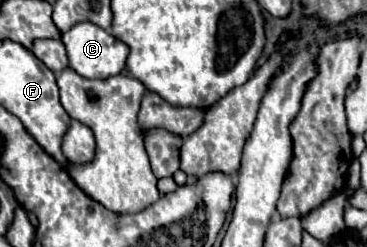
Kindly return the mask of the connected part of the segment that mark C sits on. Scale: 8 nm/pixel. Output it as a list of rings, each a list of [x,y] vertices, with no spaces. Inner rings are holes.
[[[83,21],[83,23],[73,25],[69,31],[65,31],[61,35],[61,41],[67,49],[69,67],[87,79],[105,79],[105,77],[117,75],[125,69],[125,61],[129,57],[129,47],[125,43],[121,43],[119,39],[115,39],[105,29],[97,27],[95,23]]]

